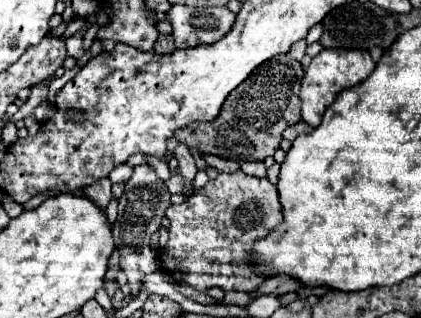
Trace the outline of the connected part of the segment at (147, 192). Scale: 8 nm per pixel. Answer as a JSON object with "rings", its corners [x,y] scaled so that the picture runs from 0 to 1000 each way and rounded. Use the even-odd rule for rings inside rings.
{"rings":[[[356,516],[323,522],[314,560],[295,585],[295,610],[290,610],[285,642],[280,642],[280,686],[266,711],[266,723],[271,723],[271,755],[280,774],[280,792],[290,799],[285,843],[304,874],[304,899],[314,912],[314,931],[323,931],[333,918],[342,868],[366,862],[380,843],[375,799],[366,799],[366,786],[356,780],[356,742],[366,730],[375,730],[375,717],[385,711],[390,667],[404,648],[404,616],[409,610],[399,604],[390,566],[375,560],[375,547],[366,541],[366,528]]]}

